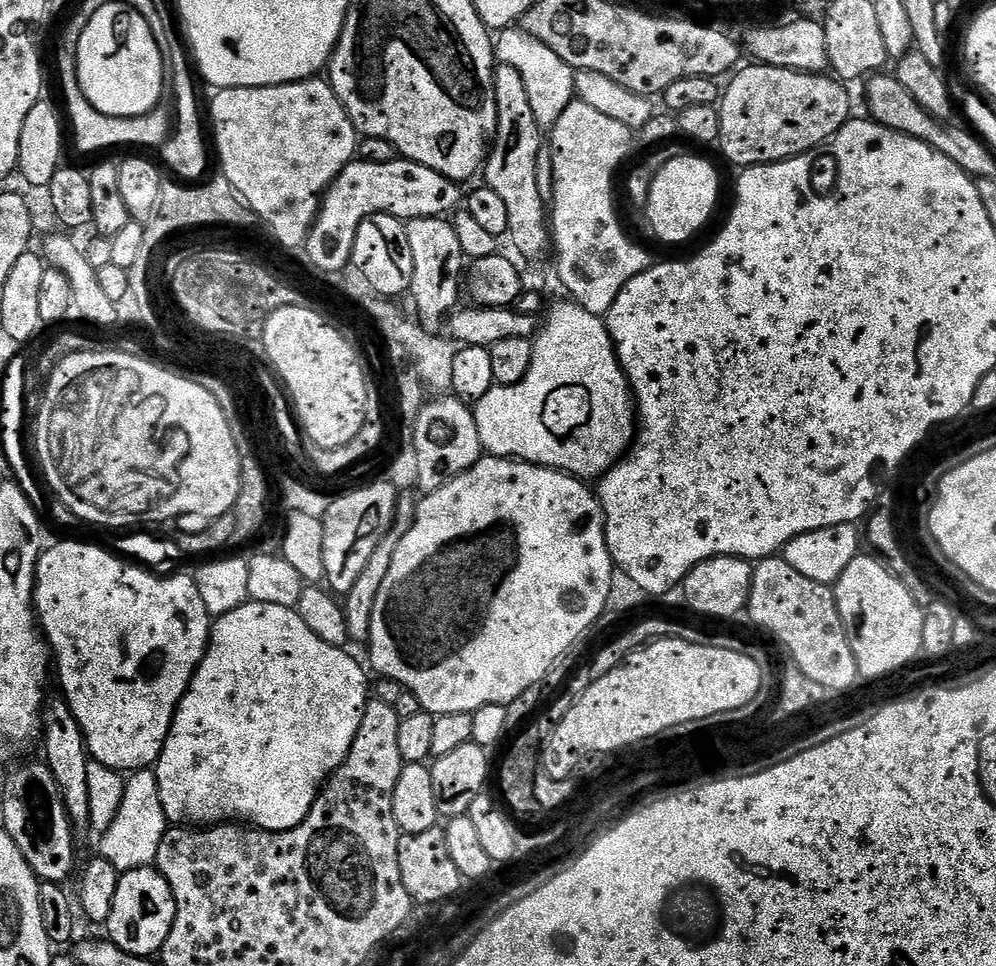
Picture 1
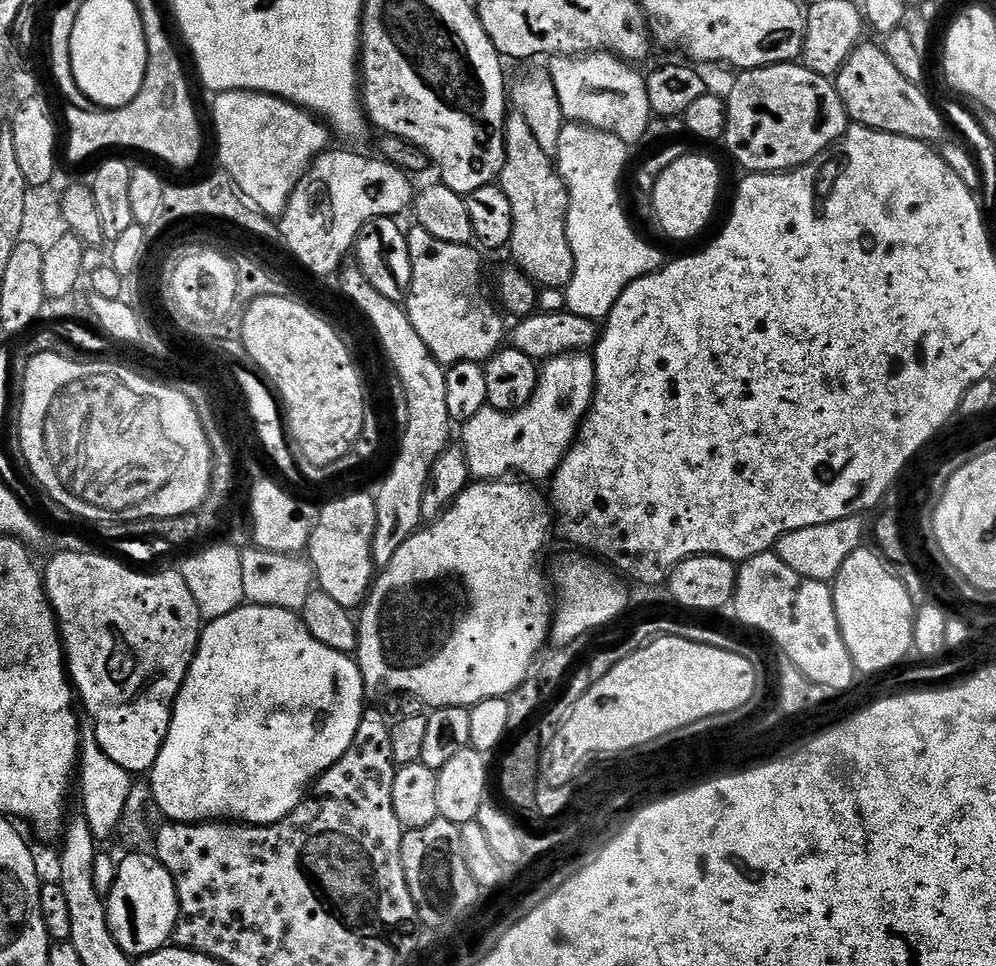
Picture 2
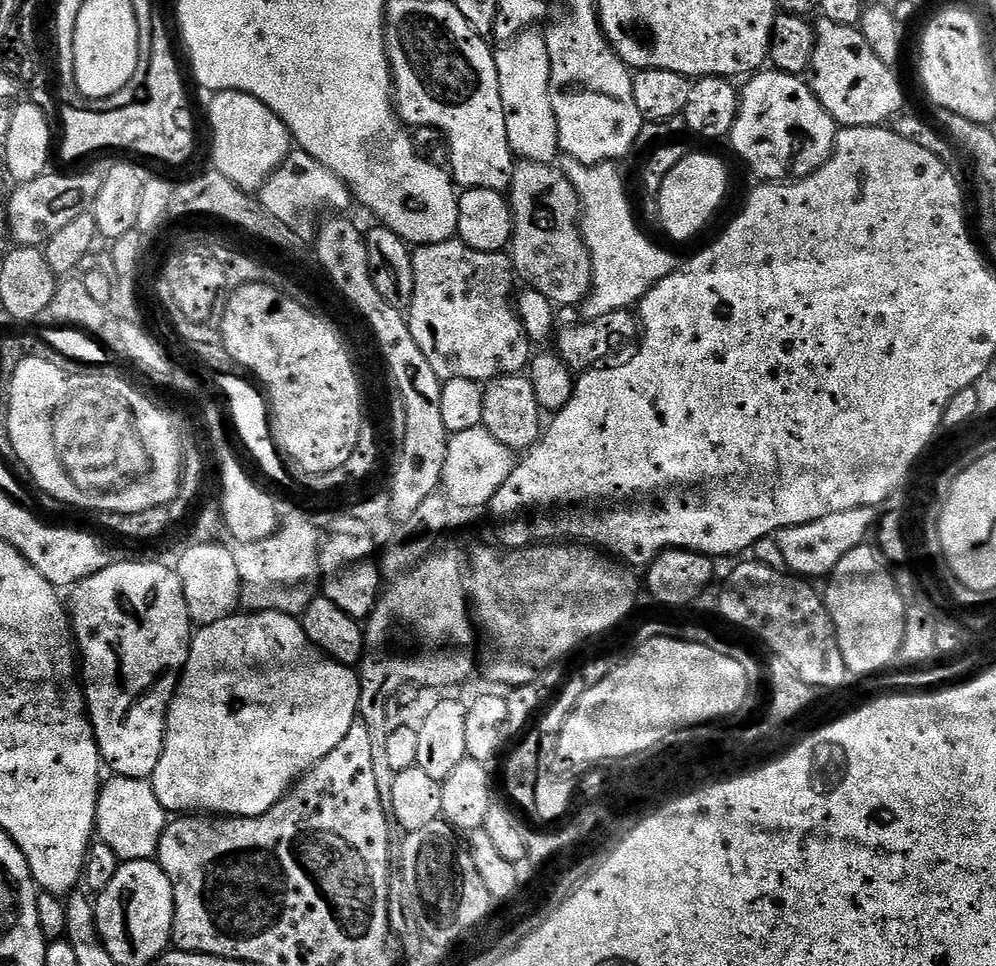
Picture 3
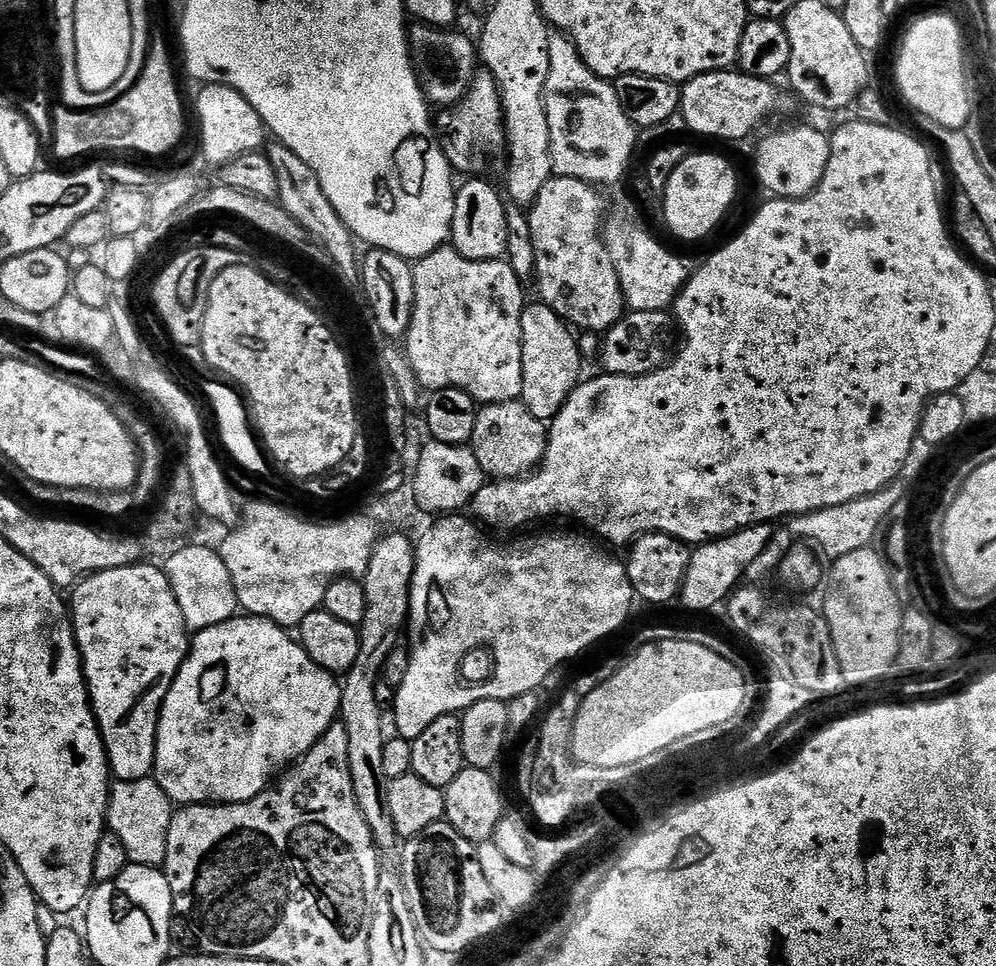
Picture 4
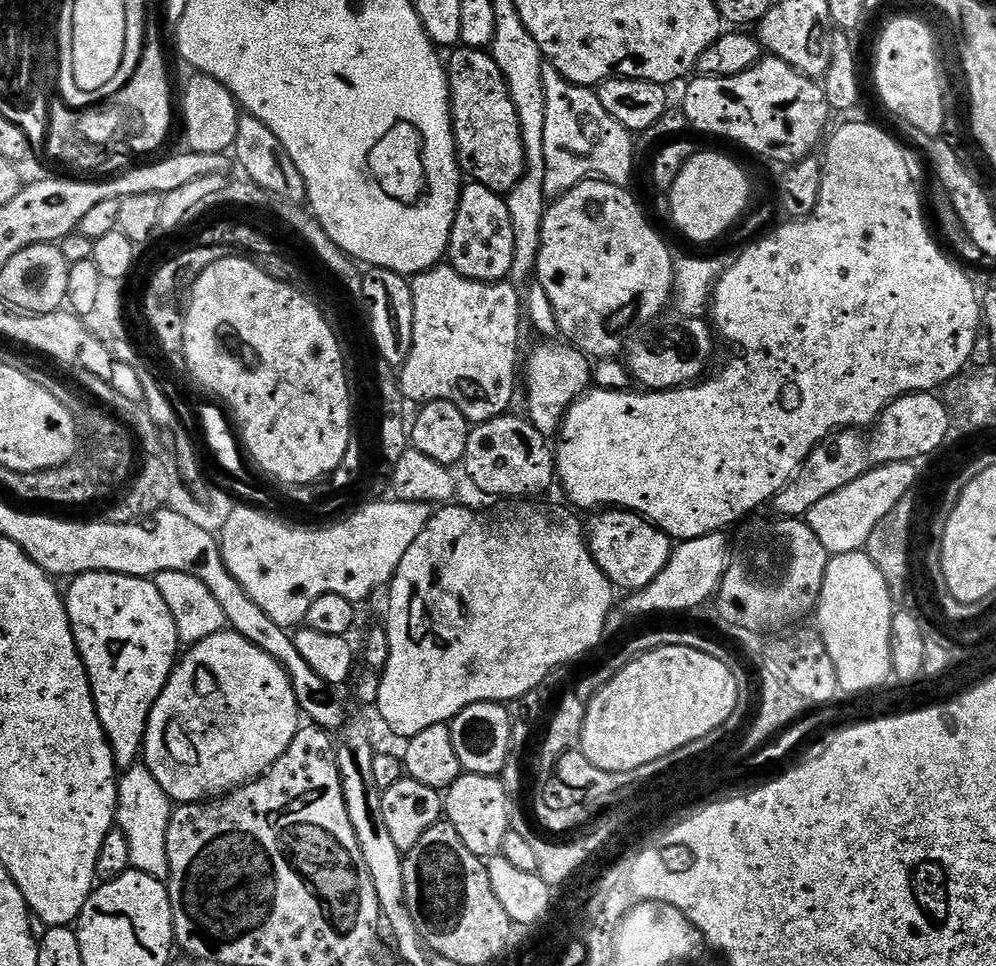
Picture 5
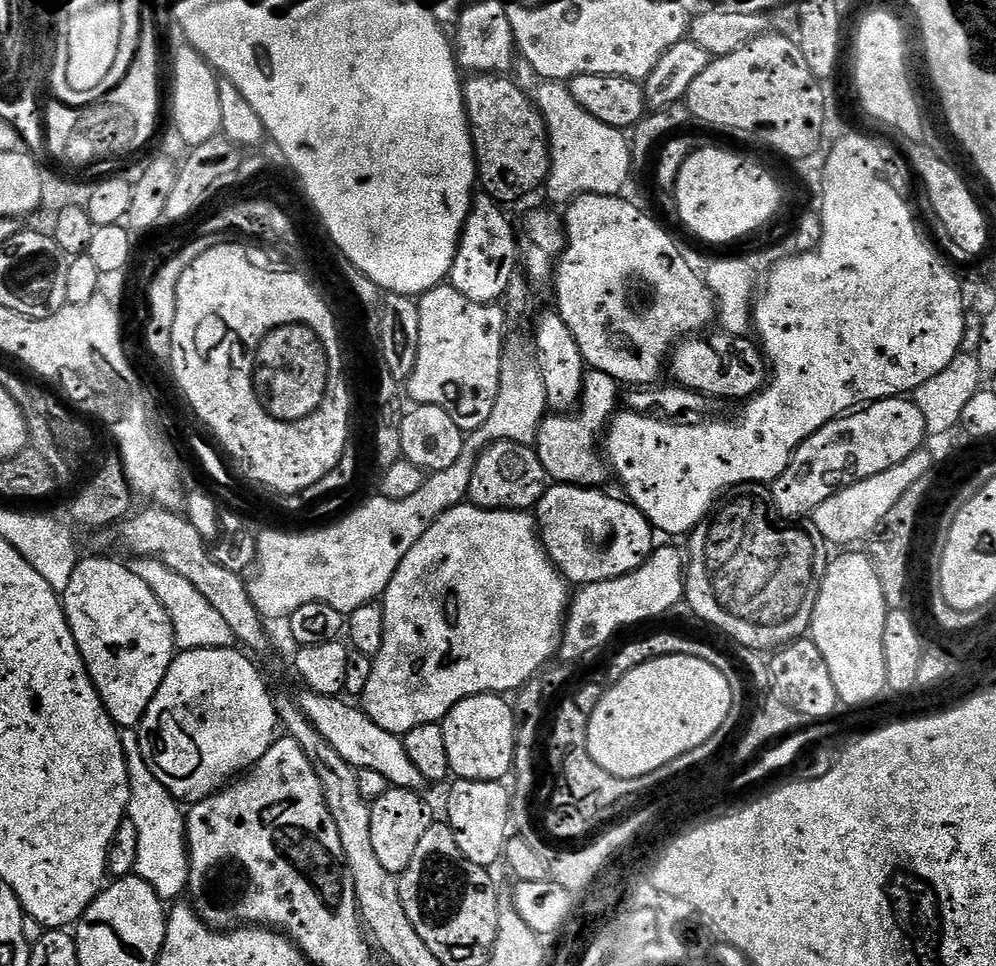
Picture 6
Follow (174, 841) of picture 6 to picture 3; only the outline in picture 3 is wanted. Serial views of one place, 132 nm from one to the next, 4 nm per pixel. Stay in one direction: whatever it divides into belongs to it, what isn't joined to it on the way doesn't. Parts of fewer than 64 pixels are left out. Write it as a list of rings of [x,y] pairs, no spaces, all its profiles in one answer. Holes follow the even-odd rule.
[[[112,774],[103,781],[96,807],[96,832],[122,862],[153,859],[159,853],[160,839],[169,823],[169,813],[164,811],[162,802],[158,802],[151,779]]]

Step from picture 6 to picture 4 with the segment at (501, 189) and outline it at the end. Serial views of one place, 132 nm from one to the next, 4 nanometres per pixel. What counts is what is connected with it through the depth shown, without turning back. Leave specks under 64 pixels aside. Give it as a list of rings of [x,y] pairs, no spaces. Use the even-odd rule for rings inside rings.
[[[477,71],[470,90],[457,104],[435,117],[434,127],[440,142],[440,149],[446,154],[453,173],[480,174],[484,164],[505,155],[508,147],[508,132],[504,128],[504,107],[500,87],[491,72]]]

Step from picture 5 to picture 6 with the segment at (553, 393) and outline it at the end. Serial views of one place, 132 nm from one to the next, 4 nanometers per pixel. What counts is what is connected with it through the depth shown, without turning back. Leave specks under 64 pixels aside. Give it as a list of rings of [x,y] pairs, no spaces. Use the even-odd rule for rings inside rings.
[[[588,370],[584,373],[584,389],[580,395],[580,403],[575,409],[567,414],[549,414],[538,426],[536,435],[535,450],[542,466],[546,470],[549,481],[557,484],[577,484],[579,488],[600,488],[610,480],[610,468],[605,457],[596,449],[596,443],[601,443],[606,429],[613,416],[618,411],[618,401],[622,396],[621,385],[610,374],[602,374],[595,370]]]

